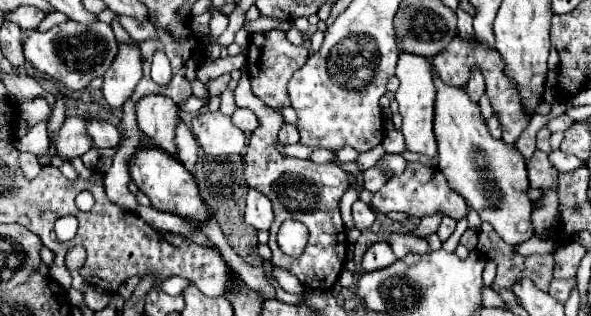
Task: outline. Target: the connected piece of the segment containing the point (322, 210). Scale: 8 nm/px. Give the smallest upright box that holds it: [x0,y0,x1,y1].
[234,72,350,290]

